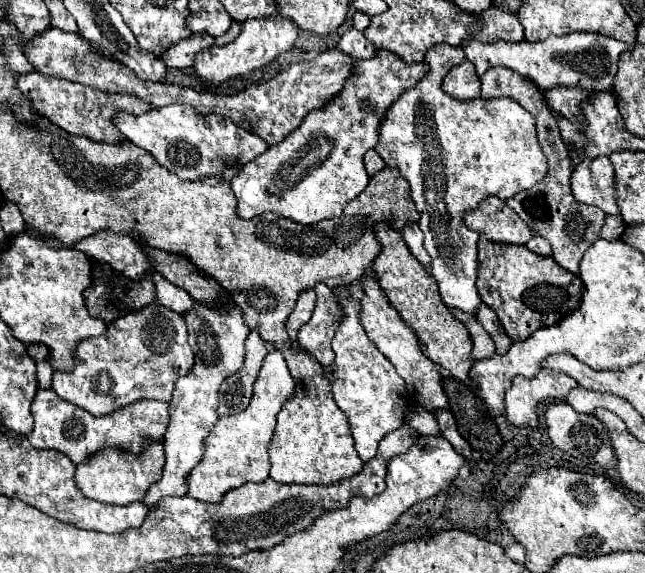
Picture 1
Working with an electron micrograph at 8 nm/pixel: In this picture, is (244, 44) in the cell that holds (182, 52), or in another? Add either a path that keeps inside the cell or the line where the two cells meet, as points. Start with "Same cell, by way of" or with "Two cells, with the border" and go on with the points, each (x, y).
Two cells, with the border (190, 67), (194, 56), (199, 51), (209, 47), (228, 45), (231, 41), (234, 41), (241, 32), (242, 24)

